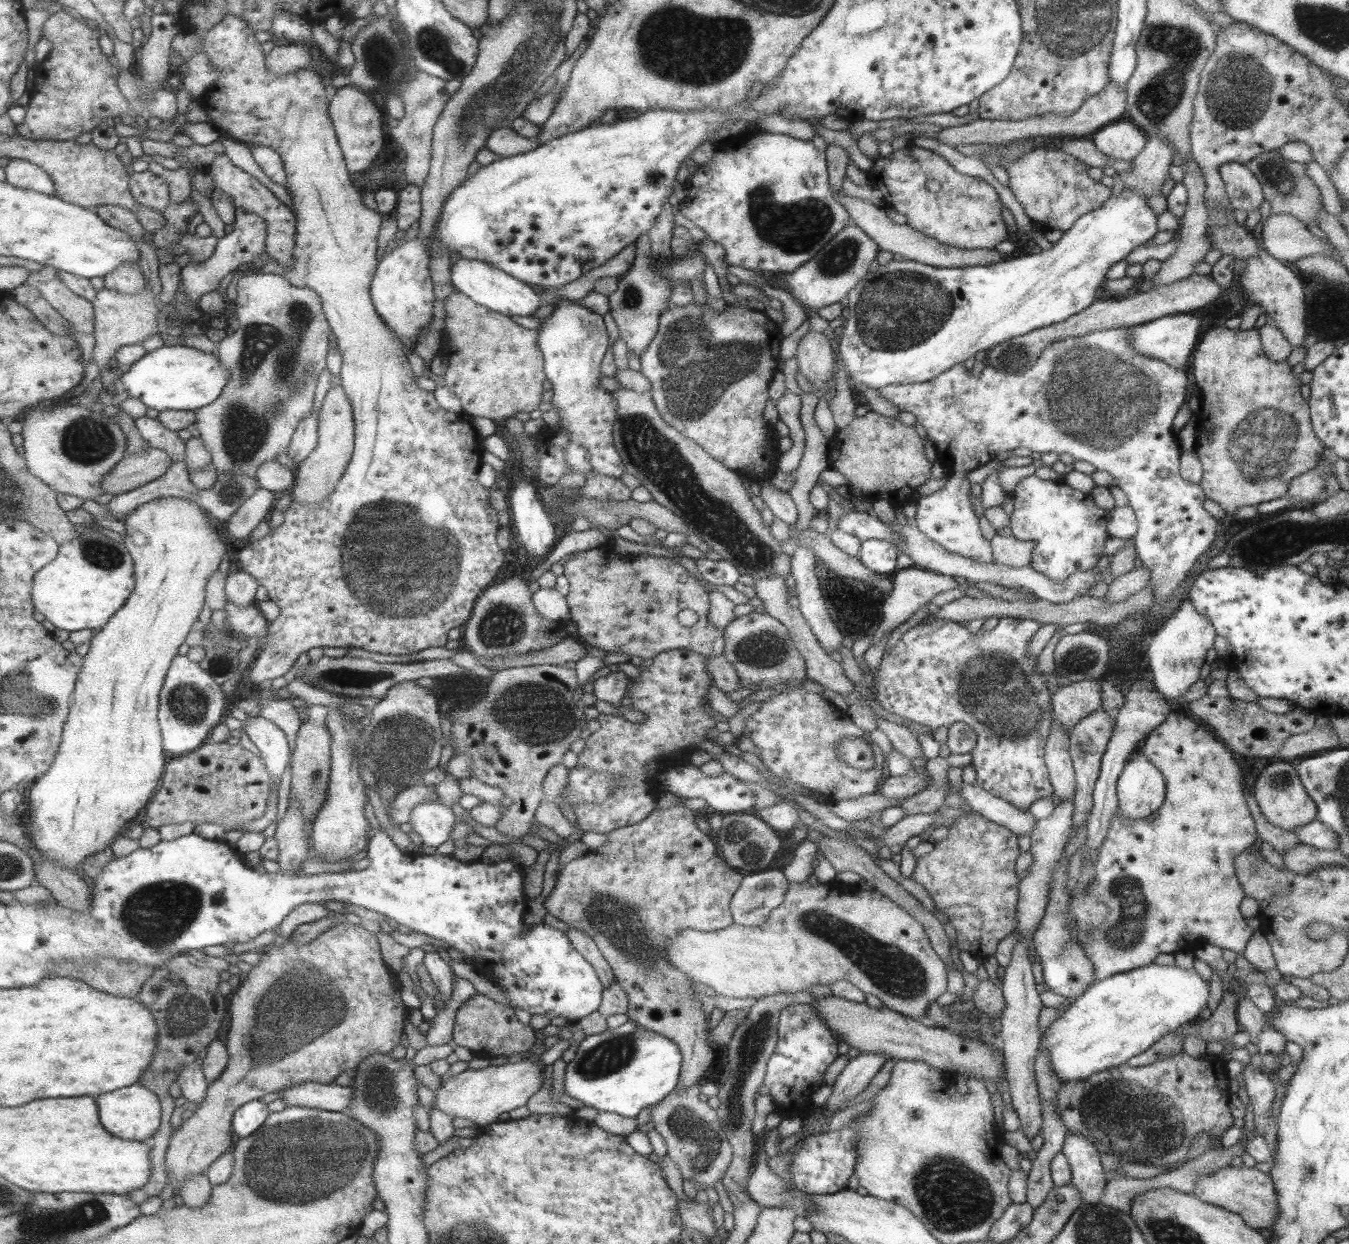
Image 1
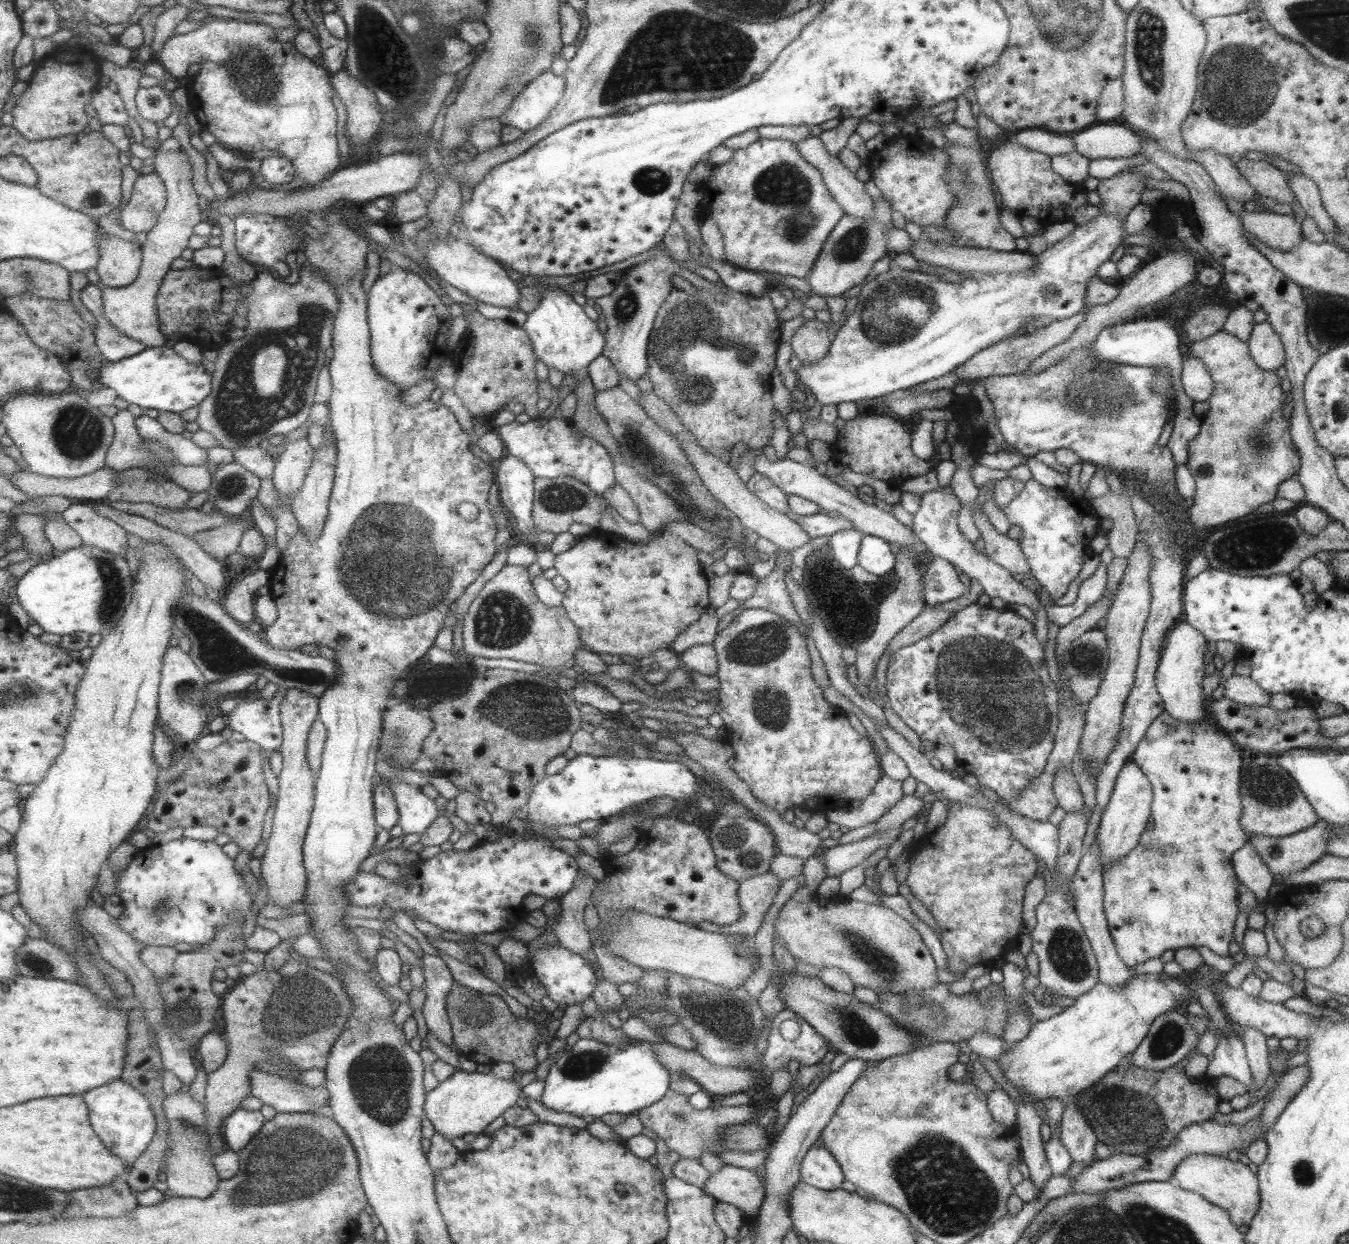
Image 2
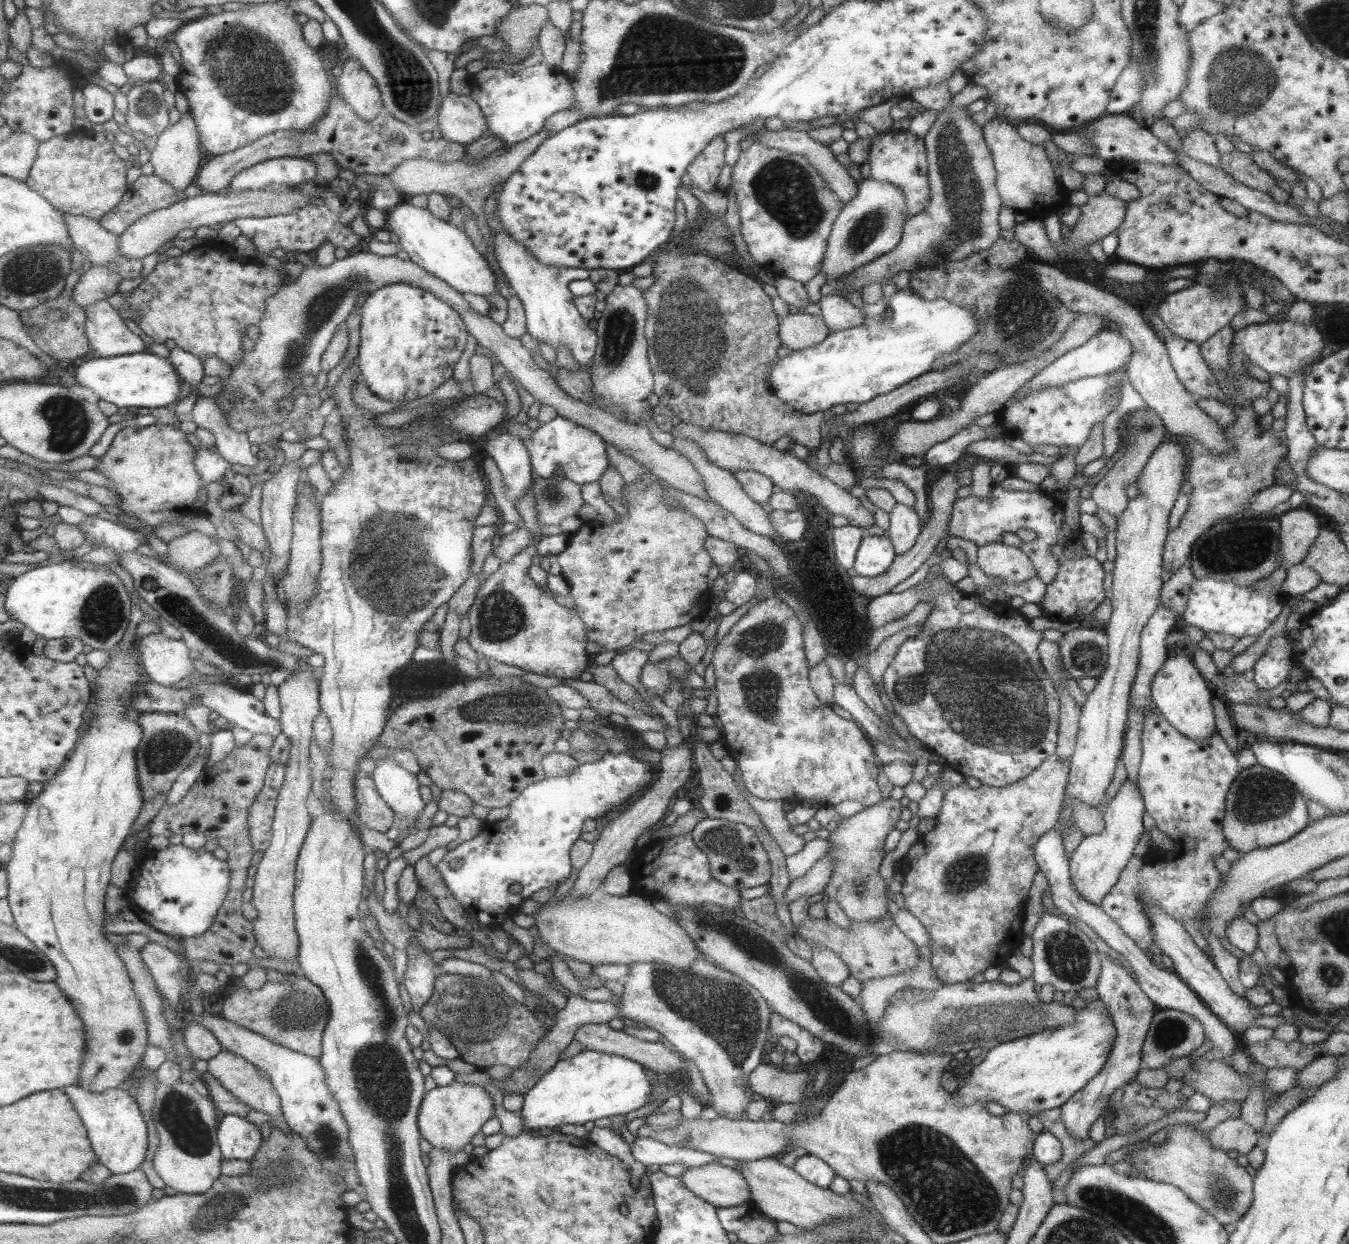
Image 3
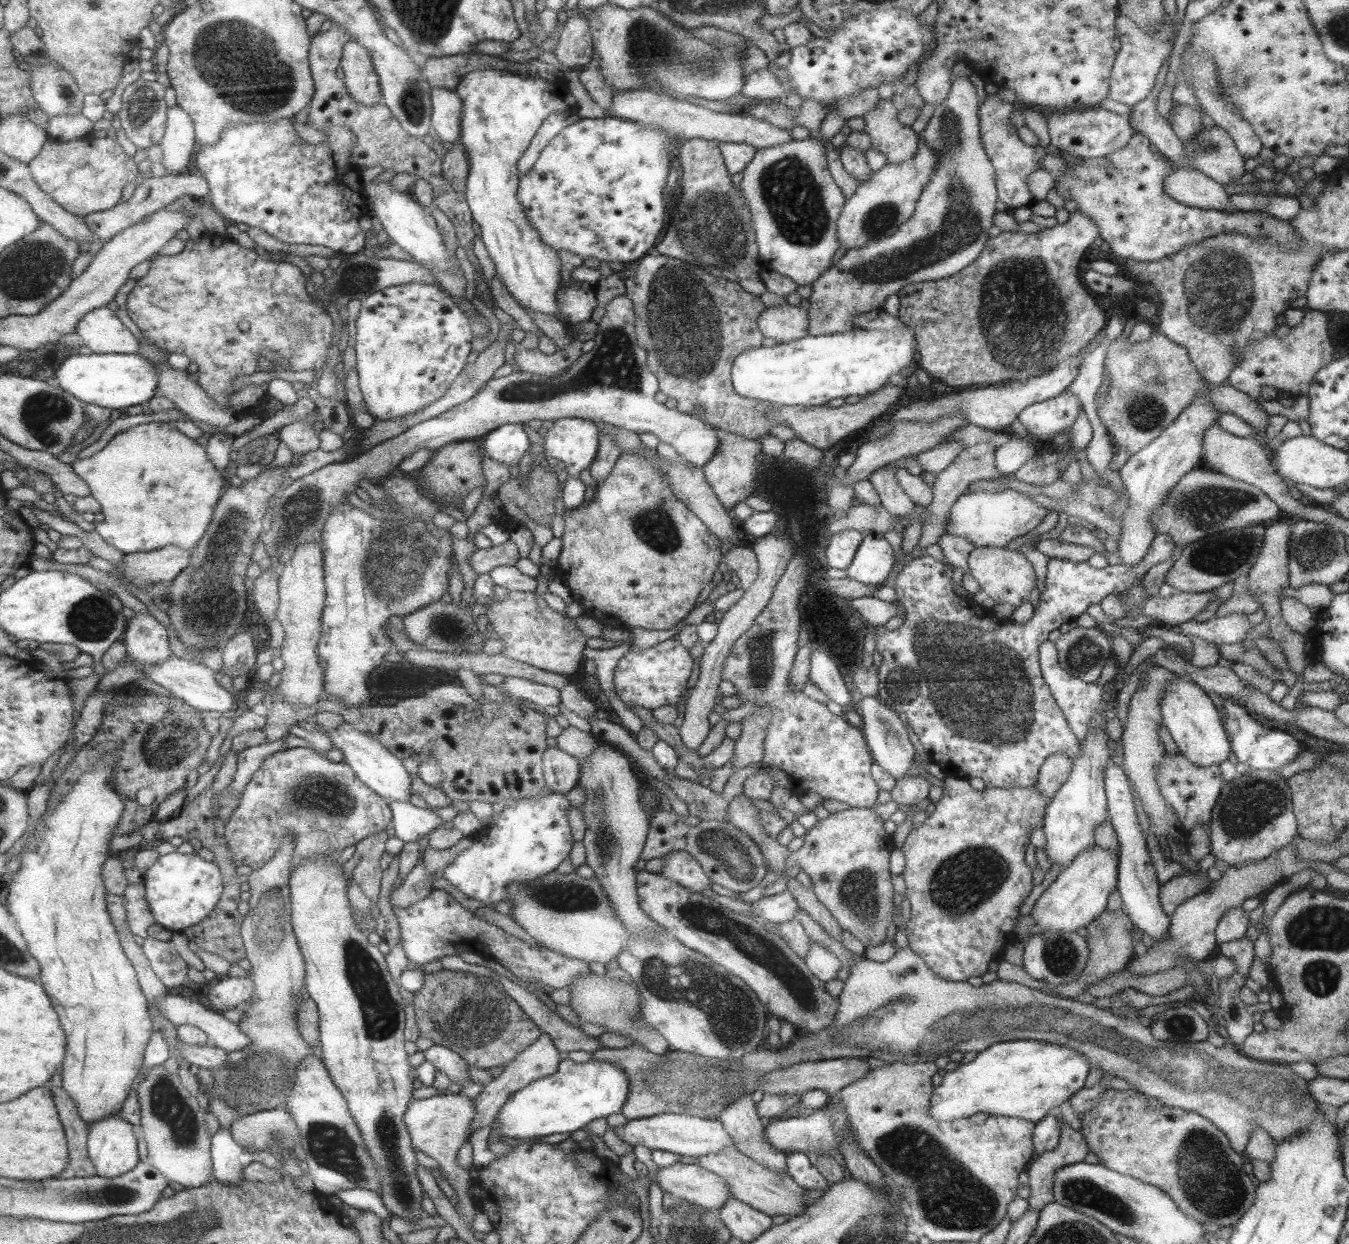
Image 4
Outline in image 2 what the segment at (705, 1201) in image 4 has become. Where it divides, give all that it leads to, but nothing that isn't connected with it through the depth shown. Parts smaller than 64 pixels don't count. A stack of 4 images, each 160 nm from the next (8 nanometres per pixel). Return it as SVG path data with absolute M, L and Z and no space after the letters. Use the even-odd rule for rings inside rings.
M728 1165L710 1174L702 1192L716 1202L732 1204L751 1218L757 1214L764 1198L764 1188L752 1170Z

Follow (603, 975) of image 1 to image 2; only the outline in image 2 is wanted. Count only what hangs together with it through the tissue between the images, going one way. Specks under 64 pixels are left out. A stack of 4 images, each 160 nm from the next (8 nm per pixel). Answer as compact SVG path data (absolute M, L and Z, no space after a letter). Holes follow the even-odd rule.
M590 875L579 877L574 885L558 898L561 911L553 933L561 947L577 954L591 952L591 935L583 922L583 910L596 887L594 882L596 879Z

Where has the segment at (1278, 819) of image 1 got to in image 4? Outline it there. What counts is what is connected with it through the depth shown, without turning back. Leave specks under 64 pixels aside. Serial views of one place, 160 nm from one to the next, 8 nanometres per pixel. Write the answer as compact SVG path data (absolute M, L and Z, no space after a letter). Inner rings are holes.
M1250 770L1224 784L1212 806L1207 833L1208 852L1225 866L1241 866L1274 855L1279 848L1297 838L1287 780L1275 771Z

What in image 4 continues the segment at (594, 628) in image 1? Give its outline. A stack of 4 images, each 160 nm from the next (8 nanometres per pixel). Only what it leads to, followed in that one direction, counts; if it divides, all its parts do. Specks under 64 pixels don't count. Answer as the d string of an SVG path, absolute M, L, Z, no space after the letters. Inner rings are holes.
M620 451L615 464L611 467L611 472L600 481L597 481L591 501L583 501L579 506L568 509L563 507L563 533L561 552L556 558L556 571L554 573L564 584L570 588L570 594L585 610L587 616L592 616L604 626L634 630L639 627L645 630L665 630L673 627L677 622L685 619L688 612L695 608L697 595L705 588L705 584L711 583L713 572L717 570L717 564L723 560L719 546L720 540L707 530L707 527L681 502L671 490L668 478L664 472L650 463L647 459L632 453L631 451Z

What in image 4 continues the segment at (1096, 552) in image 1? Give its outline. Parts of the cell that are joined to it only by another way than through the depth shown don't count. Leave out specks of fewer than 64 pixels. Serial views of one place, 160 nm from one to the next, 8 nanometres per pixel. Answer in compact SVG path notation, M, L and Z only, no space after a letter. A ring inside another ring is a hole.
M1007 488L1004 491L991 493L991 491L965 492L959 495L951 505L947 533L970 540L975 546L1001 547L1012 538L1017 538L1029 532L1047 514L1044 507L1035 505L1021 492Z

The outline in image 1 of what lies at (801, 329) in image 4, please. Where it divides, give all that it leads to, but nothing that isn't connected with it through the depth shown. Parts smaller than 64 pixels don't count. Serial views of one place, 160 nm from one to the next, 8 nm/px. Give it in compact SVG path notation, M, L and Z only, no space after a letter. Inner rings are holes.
M810 328L803 334L796 346L796 364L798 372L813 384L818 398L819 390L825 390L824 398L827 400L829 385L823 382L830 375L833 353L829 341L822 332Z

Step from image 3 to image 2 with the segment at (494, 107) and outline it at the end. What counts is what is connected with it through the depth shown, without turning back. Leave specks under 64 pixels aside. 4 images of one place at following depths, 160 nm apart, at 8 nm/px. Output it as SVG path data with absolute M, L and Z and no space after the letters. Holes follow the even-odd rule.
M550 70L541 71L519 95L498 121L521 132L531 131L547 119L565 90L565 79Z

